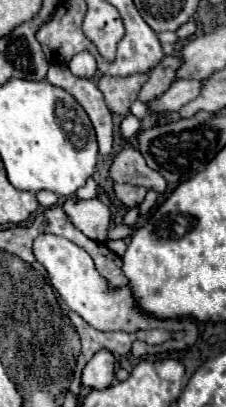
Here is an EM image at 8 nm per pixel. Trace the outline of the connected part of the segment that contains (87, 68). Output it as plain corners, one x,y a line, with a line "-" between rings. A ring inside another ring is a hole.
84,51
84,53
78,53
76,57
72,57
72,61
68,63
68,67
70,67
70,71
74,73
74,75
78,75
78,77
94,77
96,75
96,59
92,57
92,53
88,53
88,51

